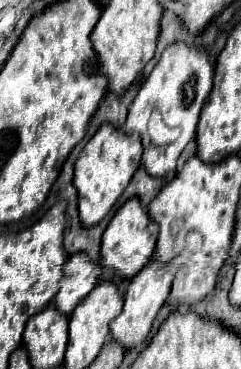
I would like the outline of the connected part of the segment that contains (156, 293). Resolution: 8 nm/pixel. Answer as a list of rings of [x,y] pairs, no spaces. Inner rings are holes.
[[[190,233],[188,237],[188,245],[186,249],[176,257],[172,259],[168,265],[160,265],[156,261],[150,261],[128,285],[128,291],[126,291],[126,297],[124,297],[124,309],[122,313],[110,321],[110,335],[114,341],[118,341],[124,349],[132,349],[140,343],[146,341],[150,329],[152,329],[152,321],[156,317],[156,313],[162,309],[162,305],[166,303],[166,297],[170,295],[170,289],[172,289],[172,279],[174,279],[174,273],[180,269],[180,265],[184,265],[190,255],[194,253],[194,249],[200,245],[200,233]]]

